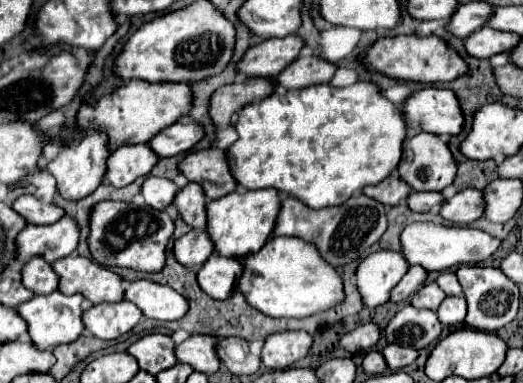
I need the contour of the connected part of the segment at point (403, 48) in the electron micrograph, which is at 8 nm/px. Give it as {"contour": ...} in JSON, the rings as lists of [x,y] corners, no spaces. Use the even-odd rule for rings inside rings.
{"contour":[[[397,35],[397,37],[385,37],[379,39],[363,57],[363,63],[379,73],[385,73],[399,81],[417,81],[417,83],[447,83],[453,81],[469,71],[467,63],[461,59],[461,55],[441,37],[427,35]]]}

